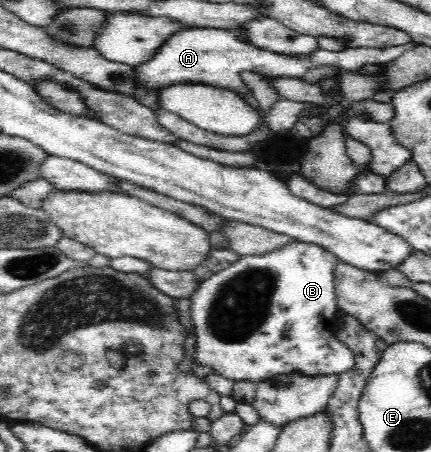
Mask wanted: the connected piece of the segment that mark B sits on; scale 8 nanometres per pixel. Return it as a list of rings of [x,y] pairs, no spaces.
[[[293,239],[290,244],[276,248],[274,252],[268,254],[250,254],[250,256],[240,255],[240,260],[236,260],[236,264],[232,263],[228,268],[212,274],[208,280],[199,284],[196,292],[189,297],[190,312],[192,326],[196,335],[195,360],[196,367],[209,368],[214,374],[219,374],[228,380],[238,382],[238,380],[253,380],[254,382],[262,382],[266,378],[274,378],[274,376],[292,374],[299,372],[308,376],[322,376],[322,374],[340,375],[343,372],[351,371],[355,367],[355,354],[340,340],[337,340],[334,331],[337,305],[335,293],[335,266],[338,258],[332,253],[320,248],[317,244],[310,244],[303,240]]]

